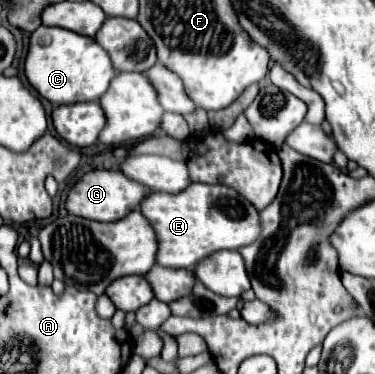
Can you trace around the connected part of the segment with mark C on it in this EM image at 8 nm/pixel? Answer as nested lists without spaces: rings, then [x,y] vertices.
[[[43,25],[31,33],[25,57],[25,77],[43,99],[57,105],[97,101],[107,91],[113,75],[115,71],[109,55],[95,39]]]

